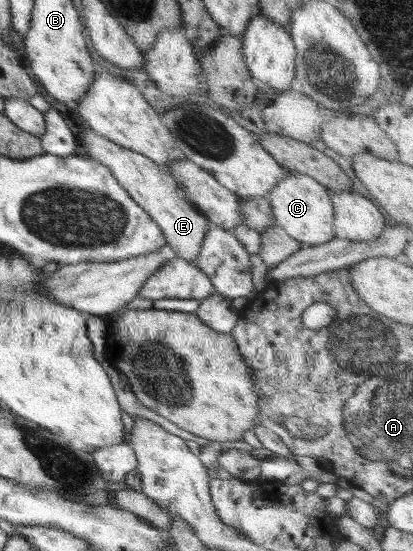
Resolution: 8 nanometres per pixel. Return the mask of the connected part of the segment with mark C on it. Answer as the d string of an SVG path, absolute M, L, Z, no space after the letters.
M288 169L284 171L286 171L286 178L278 182L274 190L267 195L277 225L301 244L315 246L334 239L332 225L334 208L328 190L308 175Z

